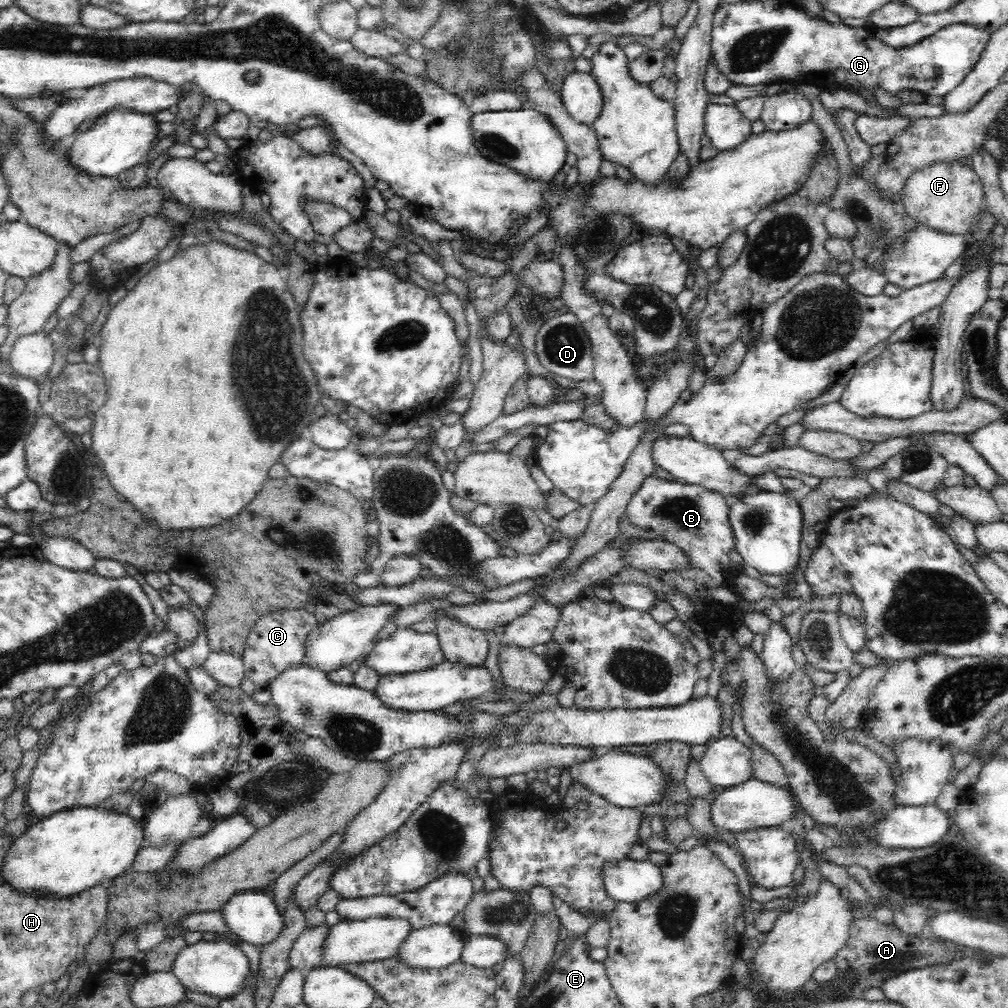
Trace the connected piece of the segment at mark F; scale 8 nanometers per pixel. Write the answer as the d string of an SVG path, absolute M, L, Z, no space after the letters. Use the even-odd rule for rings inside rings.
M938 161L923 169L913 171L901 193L902 203L910 218L921 225L941 233L955 233L968 237L973 232L974 221L986 205L986 196L980 177L970 166L960 166L956 161Z

